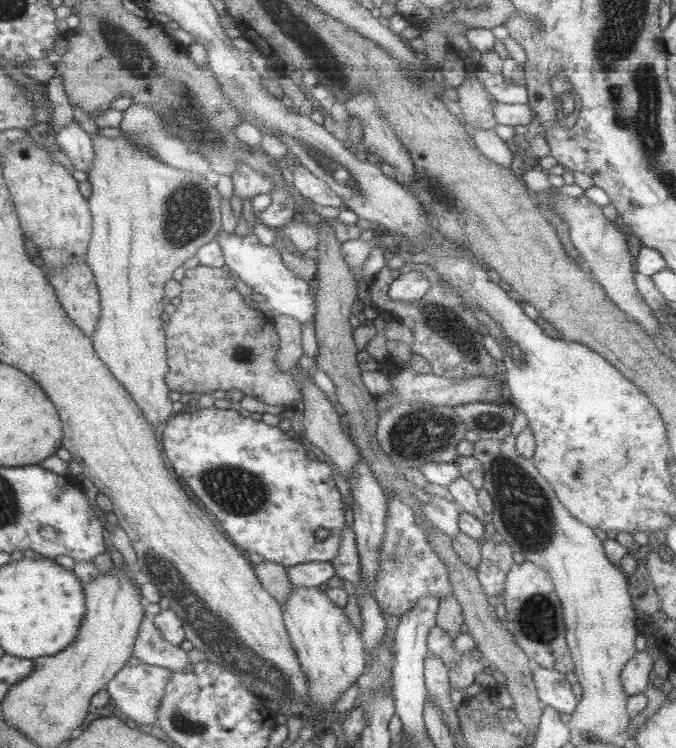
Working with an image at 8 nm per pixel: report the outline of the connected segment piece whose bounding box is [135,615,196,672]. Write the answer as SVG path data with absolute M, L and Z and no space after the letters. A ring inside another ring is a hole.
M151 615L144 618L135 657L142 658L146 664L170 668L174 672L184 671L196 665L192 663L190 654L184 648L166 640L156 624L155 617Z

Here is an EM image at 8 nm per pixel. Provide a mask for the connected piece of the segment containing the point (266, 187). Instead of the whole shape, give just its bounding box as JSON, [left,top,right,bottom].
[233,163,275,200]

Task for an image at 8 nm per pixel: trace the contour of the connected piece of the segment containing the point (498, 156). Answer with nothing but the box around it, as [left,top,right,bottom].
[470,129,513,169]

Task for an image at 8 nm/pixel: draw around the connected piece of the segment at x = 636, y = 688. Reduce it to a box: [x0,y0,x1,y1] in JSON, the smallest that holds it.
[620,651,654,696]

